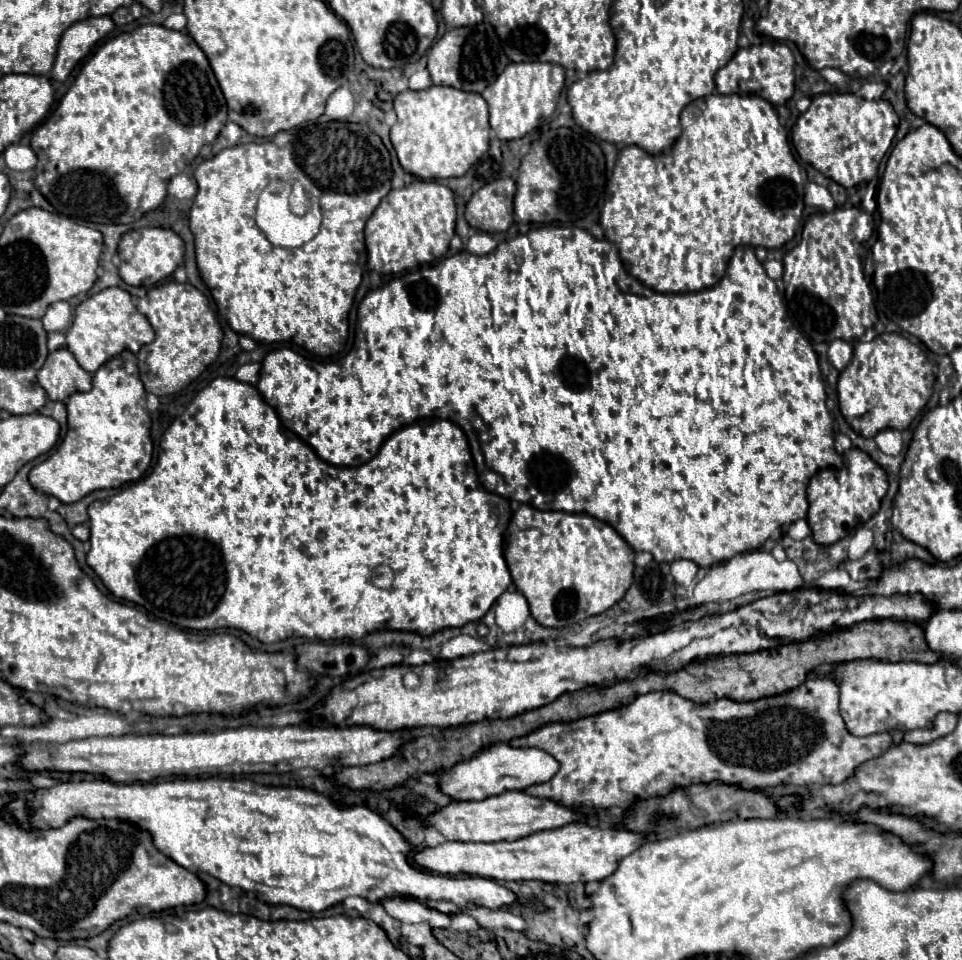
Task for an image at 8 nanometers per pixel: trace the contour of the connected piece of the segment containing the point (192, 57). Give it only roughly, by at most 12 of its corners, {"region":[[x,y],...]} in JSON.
{"region":[[187,32],[101,44],[33,130],[35,186],[131,224],[209,142]]}

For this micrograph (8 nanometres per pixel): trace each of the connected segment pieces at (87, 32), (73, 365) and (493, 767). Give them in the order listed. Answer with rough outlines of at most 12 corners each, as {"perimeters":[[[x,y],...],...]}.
{"perimeters":[[[111,16],[69,26],[51,70],[65,80],[115,28]],[[67,348],[49,352],[37,382],[51,400],[89,392]],[[487,746],[437,772],[453,800],[485,800],[549,782],[541,748]]]}

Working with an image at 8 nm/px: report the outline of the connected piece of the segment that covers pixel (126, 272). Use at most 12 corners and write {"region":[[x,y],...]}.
{"region":[[141,228],[119,242],[119,276],[153,286],[183,264],[173,230]]}

